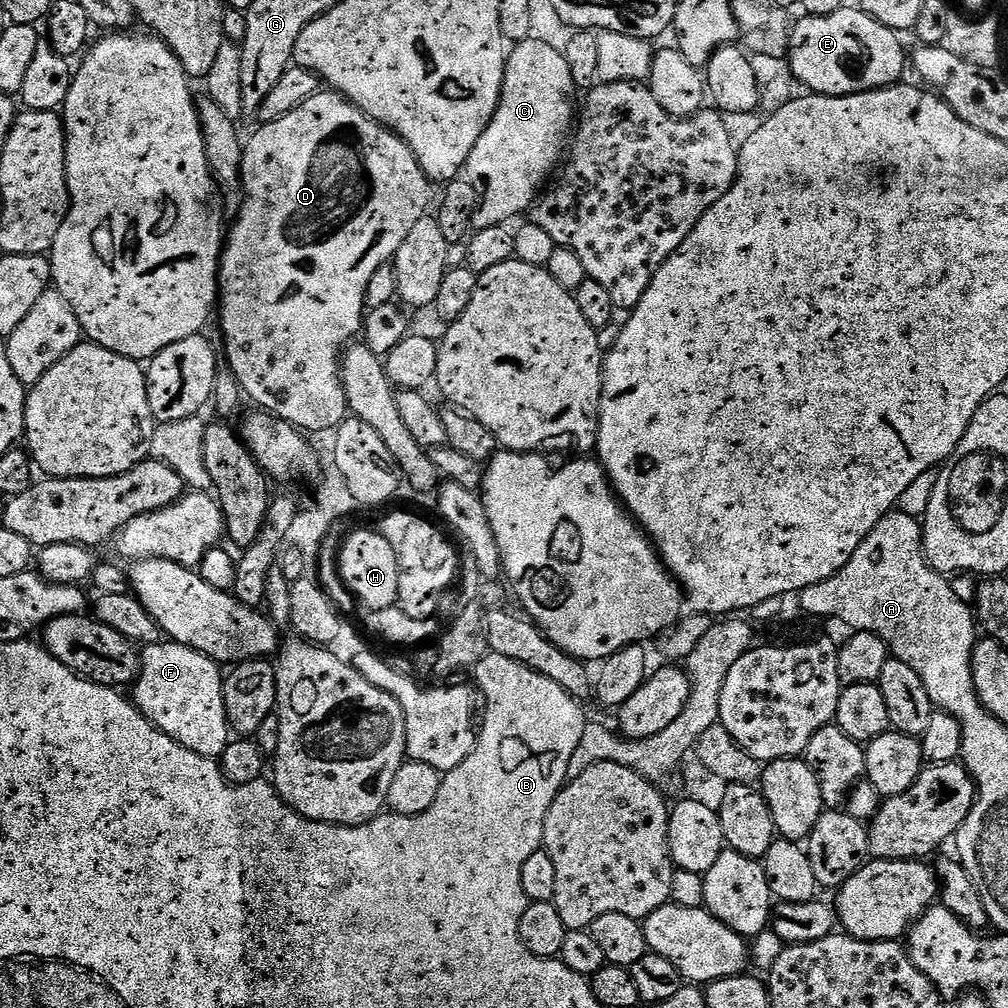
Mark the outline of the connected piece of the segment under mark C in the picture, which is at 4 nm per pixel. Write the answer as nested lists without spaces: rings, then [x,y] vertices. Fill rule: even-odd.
[[[536,39],[519,41],[516,49],[507,53],[500,105],[470,150],[466,179],[476,191],[474,224],[480,230],[507,225],[537,203],[540,187],[555,170],[560,155],[565,155],[574,128],[572,95],[577,95],[578,89],[567,58],[559,47]]]

